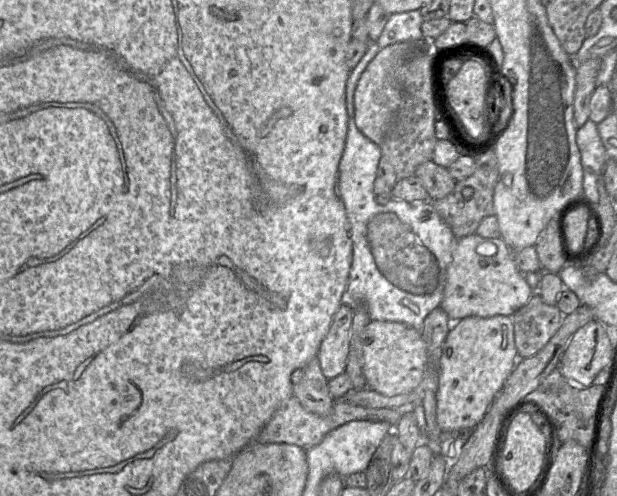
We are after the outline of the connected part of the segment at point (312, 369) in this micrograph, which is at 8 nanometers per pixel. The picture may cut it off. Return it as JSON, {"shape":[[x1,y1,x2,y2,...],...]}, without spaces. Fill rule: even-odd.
{"shape":[[318,357,296,369,291,381,293,395,305,409,320,416,328,416,332,412,334,398,329,392,328,380,321,370]]}

